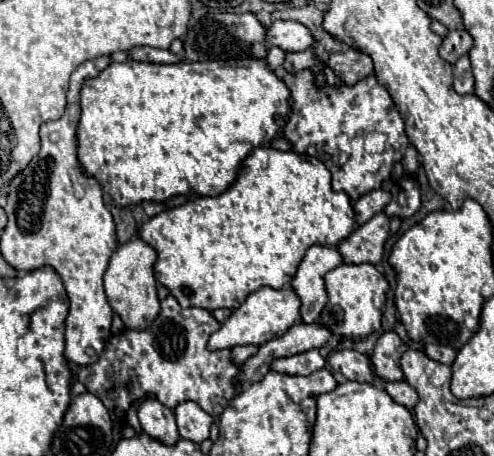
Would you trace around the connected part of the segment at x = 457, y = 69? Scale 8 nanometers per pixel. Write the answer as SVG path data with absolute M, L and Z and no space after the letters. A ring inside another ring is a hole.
M467 56L459 58L453 66L453 78L455 78L455 92L457 94L473 94L475 78L471 72L471 62Z

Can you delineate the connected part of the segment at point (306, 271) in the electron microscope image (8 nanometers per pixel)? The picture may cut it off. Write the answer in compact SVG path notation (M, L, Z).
M315 244L307 250L301 260L297 274L293 278L293 288L301 298L301 318L311 324L319 318L323 306L327 304L327 290L323 276L341 264L341 254L337 246Z

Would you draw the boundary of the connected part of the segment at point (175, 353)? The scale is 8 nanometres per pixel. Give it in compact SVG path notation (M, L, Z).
M167 296L161 300L161 312L149 330L125 330L111 336L101 358L95 364L83 366L77 380L109 408L115 420L123 420L129 404L145 394L155 396L171 410L179 402L193 400L209 416L217 418L239 392L237 376L241 370L233 362L231 350L207 348L209 336L219 326L209 310L181 308L173 296Z

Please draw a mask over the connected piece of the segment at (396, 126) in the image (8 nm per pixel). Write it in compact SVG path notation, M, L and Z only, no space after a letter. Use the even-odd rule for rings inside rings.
M311 70L285 74L283 80L293 96L291 118L283 130L285 138L293 144L293 150L319 158L333 174L333 190L347 192L351 200L357 200L365 192L381 188L383 180L391 176L393 164L403 158L409 140L405 136L405 124L389 92L375 80L375 76L367 76L355 86L343 84L339 90L333 86L319 90L315 86L315 74ZM375 130L389 136L383 154L369 154L363 148L365 134L371 134Z

